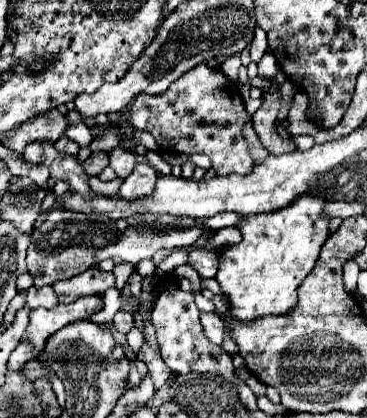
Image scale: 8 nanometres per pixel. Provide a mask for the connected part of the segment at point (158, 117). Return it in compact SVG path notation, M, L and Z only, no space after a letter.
M201 63L185 73L179 81L171 83L163 95L137 95L123 121L93 125L91 135L97 139L109 129L117 129L117 135L123 141L121 147L133 151L135 131L147 131L155 137L163 153L205 153L213 161L217 175L245 175L253 167L249 145L241 133L247 121L249 115L241 95L237 95L237 85L233 89L233 83L223 73L207 67L207 63Z

